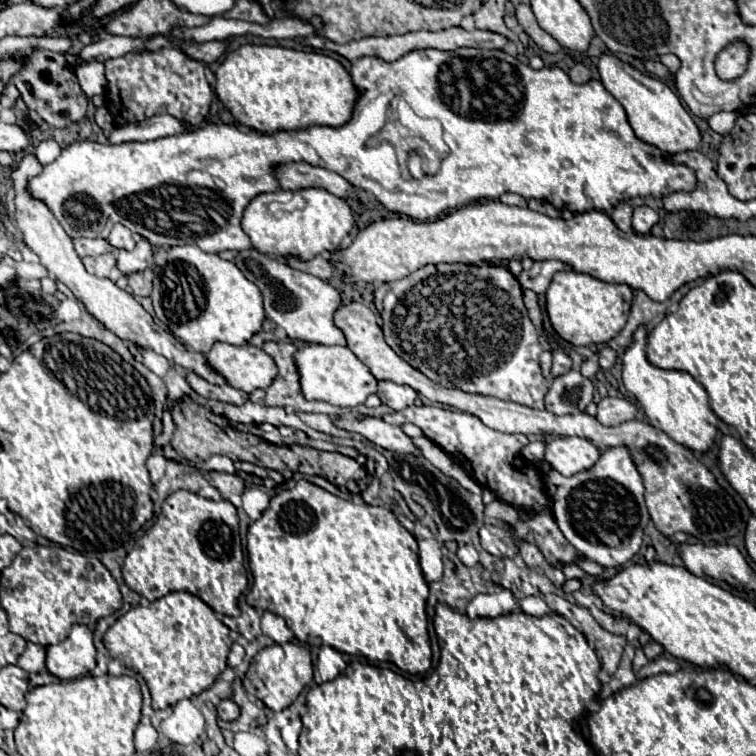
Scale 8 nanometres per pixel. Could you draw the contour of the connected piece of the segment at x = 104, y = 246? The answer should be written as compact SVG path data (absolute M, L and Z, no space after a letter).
M76 238L74 248L76 248L80 258L84 258L84 256L100 256L102 252L112 250L112 246L102 238L96 238L96 240L92 240L92 238Z

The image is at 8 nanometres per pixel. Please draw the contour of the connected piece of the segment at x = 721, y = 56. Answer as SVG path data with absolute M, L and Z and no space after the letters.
M736 40L732 44L728 44L726 48L722 48L716 56L714 68L720 80L736 80L746 72L748 66L748 58L750 58L750 48L744 40Z

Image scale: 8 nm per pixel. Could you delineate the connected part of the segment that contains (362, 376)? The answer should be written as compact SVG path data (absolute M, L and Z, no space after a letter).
M306 344L294 352L296 370L300 376L300 390L306 400L324 400L334 406L358 406L366 400L368 394L374 394L376 378L372 372L342 346L324 346L324 344Z

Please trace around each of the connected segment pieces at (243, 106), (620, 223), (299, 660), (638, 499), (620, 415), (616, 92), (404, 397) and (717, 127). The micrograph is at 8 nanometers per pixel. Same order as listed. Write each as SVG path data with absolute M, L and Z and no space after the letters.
M244 44L224 58L216 70L214 92L222 104L232 112L234 120L260 134L276 134L290 130L304 130L310 126L344 126L354 110L360 90L354 86L352 76L344 66L322 52L300 52L282 46Z
M620 202L620 204L614 208L614 212L612 212L612 220L614 220L614 224L616 224L622 232L634 234L632 226L630 226L630 222L632 222L632 210L634 210L634 208L632 208L628 202Z
M294 642L286 644L272 644L262 648L250 662L250 668L246 672L246 684L254 686L256 698L262 700L270 710L280 712L286 706L290 706L298 694L312 682L312 656L310 652Z
M626 446L604 450L592 468L570 478L554 470L546 476L558 476L556 494L552 496L552 516L566 540L580 554L604 568L618 568L640 550L642 534L650 516L644 504L642 476Z
M606 396L598 402L598 414L596 414L596 420L604 426L618 426L622 422L628 422L628 420L634 420L636 418L636 406L626 400L626 398L612 398L612 396Z
M606 52L600 56L598 62L598 72L600 80L604 82L606 90L626 108L630 126L634 128L636 136L648 144L654 144L656 148L678 154L678 152L688 152L700 148L700 132L686 112L686 108L680 104L680 98L658 78L652 78L648 72L642 72L634 68L632 64L622 62L614 54Z
M378 380L378 392L376 394L392 410L404 410L404 408L412 406L414 400L418 398L418 392L414 388L394 384L390 380Z
M716 112L714 116L708 118L708 124L714 132L726 136L726 132L730 132L730 128L734 126L734 120L738 118L738 112Z

